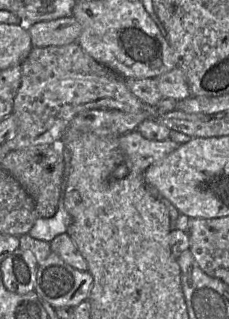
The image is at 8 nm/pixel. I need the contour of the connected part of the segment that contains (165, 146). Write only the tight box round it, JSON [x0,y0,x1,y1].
[119,131,180,172]

